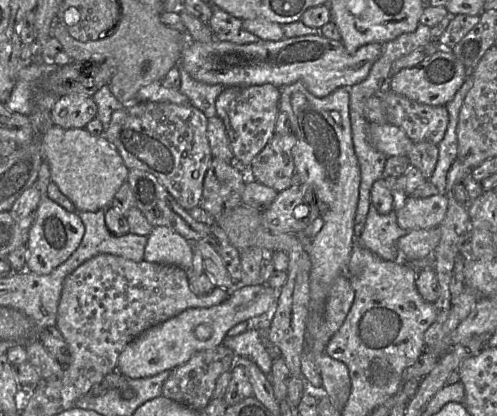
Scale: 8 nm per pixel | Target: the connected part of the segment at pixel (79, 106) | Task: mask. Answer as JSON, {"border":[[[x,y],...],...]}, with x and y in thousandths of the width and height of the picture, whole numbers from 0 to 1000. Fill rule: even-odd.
{"border":[[[139,226],[121,233],[101,267],[107,300],[125,310],[165,310],[191,286],[195,255],[187,231]]]}

